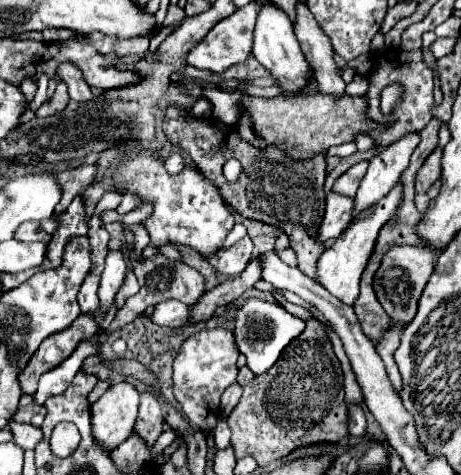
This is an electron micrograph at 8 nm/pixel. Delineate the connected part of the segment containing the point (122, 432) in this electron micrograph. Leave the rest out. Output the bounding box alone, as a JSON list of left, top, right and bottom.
[93,382,141,448]

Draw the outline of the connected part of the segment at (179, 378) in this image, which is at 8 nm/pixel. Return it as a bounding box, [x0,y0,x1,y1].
[173,328,237,436]

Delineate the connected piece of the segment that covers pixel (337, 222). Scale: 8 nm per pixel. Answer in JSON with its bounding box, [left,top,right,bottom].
[317,192,353,242]

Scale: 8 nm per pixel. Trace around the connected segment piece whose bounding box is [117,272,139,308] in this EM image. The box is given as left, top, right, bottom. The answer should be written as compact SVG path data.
M129 272L127 278L125 278L125 284L121 286L121 290L119 290L119 294L117 294L117 308L121 308L123 302L125 302L129 296L133 296L137 290L139 290L139 284L137 284L133 272Z

